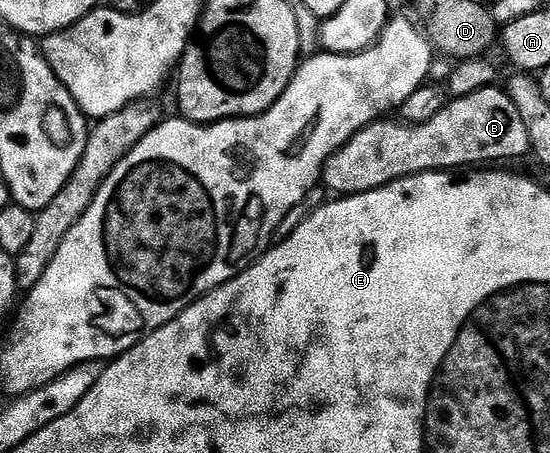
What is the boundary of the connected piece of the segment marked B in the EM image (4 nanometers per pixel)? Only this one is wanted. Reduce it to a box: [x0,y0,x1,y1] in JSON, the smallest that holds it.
[321,87,531,195]

